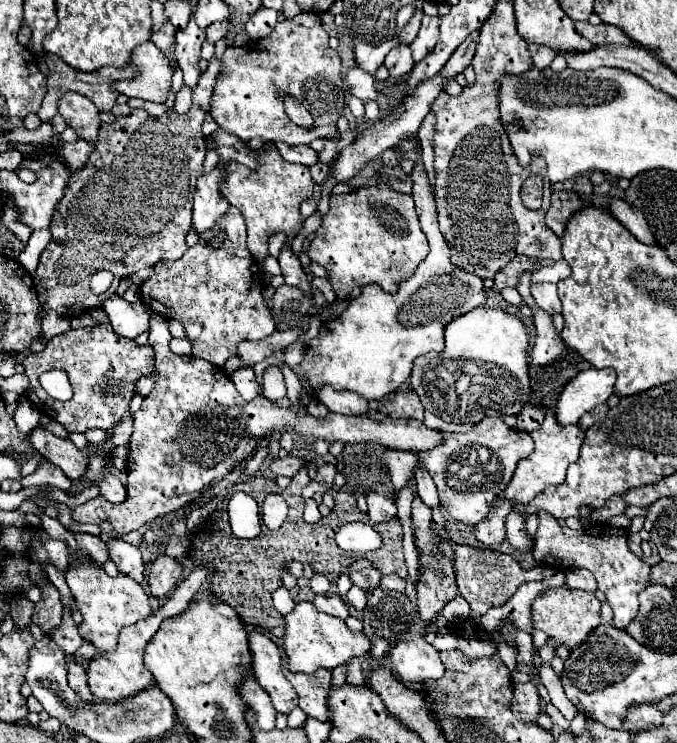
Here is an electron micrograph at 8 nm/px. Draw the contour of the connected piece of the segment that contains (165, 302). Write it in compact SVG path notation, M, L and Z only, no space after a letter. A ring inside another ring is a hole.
M230 206L216 226L199 236L196 246L188 248L180 260L160 260L156 262L156 274L140 284L140 300L148 306L150 312L158 312L164 318L176 318L186 326L186 336L192 342L192 356L202 358L214 366L224 366L224 362L236 354L236 346L242 340L262 340L274 332L272 314L262 298L262 280L264 274L258 262L252 258L247 247L247 230L241 212ZM224 230L226 242L220 248L210 248L208 242Z

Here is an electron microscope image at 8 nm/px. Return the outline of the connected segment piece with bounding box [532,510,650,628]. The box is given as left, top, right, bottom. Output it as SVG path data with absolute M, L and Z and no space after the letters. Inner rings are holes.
M540 510L538 534L534 538L532 556L538 564L546 564L558 570L568 570L572 566L588 568L596 578L598 588L606 594L610 608L614 610L614 620L612 620L614 626L626 628L638 612L638 594L650 584L650 566L630 552L626 538L628 532L624 528L612 528L612 526L598 526L594 530L588 530L588 534L570 538L562 532L558 520L554 520L552 514Z

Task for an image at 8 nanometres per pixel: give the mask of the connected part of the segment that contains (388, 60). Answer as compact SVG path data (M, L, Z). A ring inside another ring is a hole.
M404 44L402 46L394 46L384 58L384 66L388 68L392 80L398 80L398 78L406 76L414 66L412 54L410 54L410 46L404 46Z

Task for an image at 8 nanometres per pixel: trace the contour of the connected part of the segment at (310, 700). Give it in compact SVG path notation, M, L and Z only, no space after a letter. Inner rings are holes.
M282 660L284 664L284 676L288 678L288 682L296 688L298 698L300 698L300 708L320 720L326 722L328 716L328 688L330 688L330 670L319 668L313 674L302 674L288 672L286 668L286 660Z

